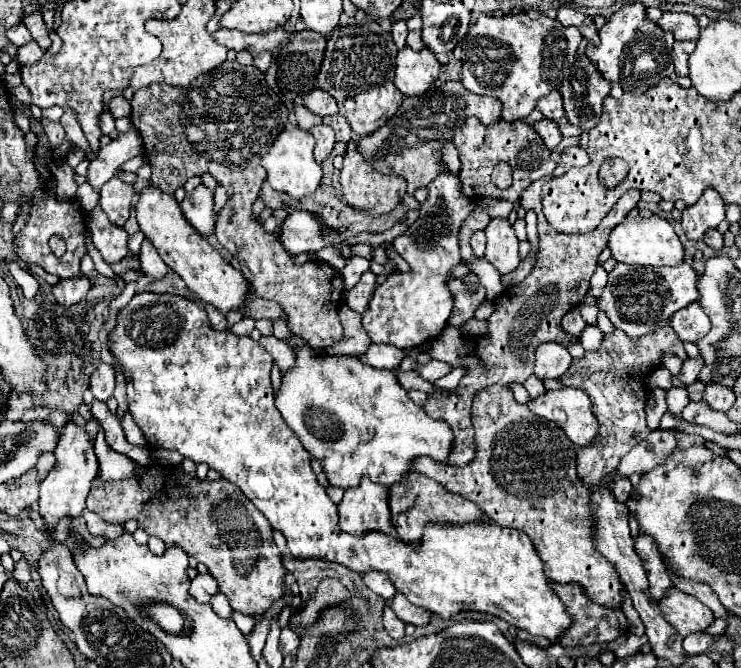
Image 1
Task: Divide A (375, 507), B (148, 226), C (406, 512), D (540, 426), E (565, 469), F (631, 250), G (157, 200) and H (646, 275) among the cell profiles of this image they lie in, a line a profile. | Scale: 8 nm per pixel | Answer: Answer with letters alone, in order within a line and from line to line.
A
B G
C
D E
F
H

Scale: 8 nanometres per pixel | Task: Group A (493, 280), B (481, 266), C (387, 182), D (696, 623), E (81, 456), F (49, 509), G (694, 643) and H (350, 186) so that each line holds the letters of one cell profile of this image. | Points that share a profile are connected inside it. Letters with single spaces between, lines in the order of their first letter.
A B
C H
D
E F
G

